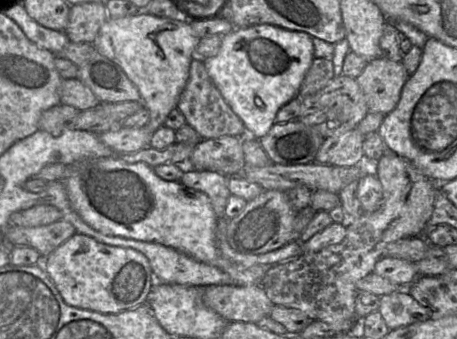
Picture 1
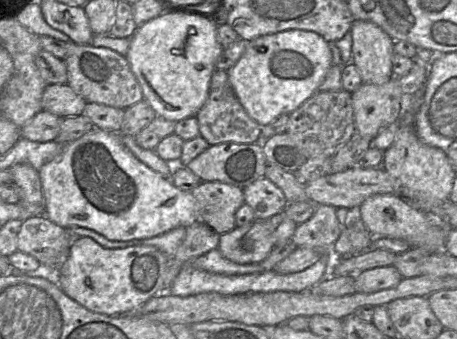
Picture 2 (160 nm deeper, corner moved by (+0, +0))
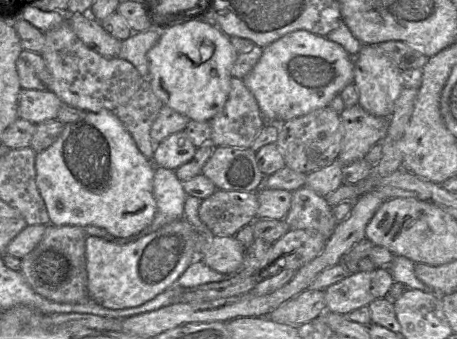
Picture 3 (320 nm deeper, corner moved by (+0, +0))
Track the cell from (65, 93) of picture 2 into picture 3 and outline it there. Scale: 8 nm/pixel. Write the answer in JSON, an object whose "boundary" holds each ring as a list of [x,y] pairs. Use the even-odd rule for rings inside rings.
{"boundary":[[[22,89],[18,99],[18,118],[34,124],[57,119],[63,102],[49,90]]]}

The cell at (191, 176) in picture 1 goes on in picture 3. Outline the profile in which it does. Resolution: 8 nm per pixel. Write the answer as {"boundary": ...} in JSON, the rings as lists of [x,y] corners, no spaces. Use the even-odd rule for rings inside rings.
{"boundary":[[[217,189],[201,201],[199,218],[214,236],[235,236],[245,225],[257,219],[259,202],[257,192],[239,192]]]}

